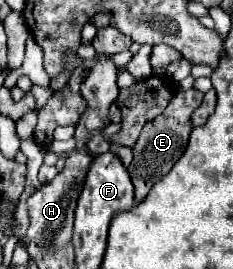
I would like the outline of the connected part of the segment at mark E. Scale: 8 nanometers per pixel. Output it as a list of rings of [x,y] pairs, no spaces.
[[[197,89],[177,91],[171,97],[167,109],[143,127],[143,131],[141,131],[141,135],[133,147],[133,161],[129,165],[129,175],[131,175],[131,181],[135,185],[135,201],[137,203],[141,203],[147,197],[151,187],[163,175],[167,175],[171,171],[171,167],[175,165],[175,161],[183,155],[187,141],[189,141],[189,133],[193,129],[191,113],[201,105],[201,101],[203,101],[203,93]]]

